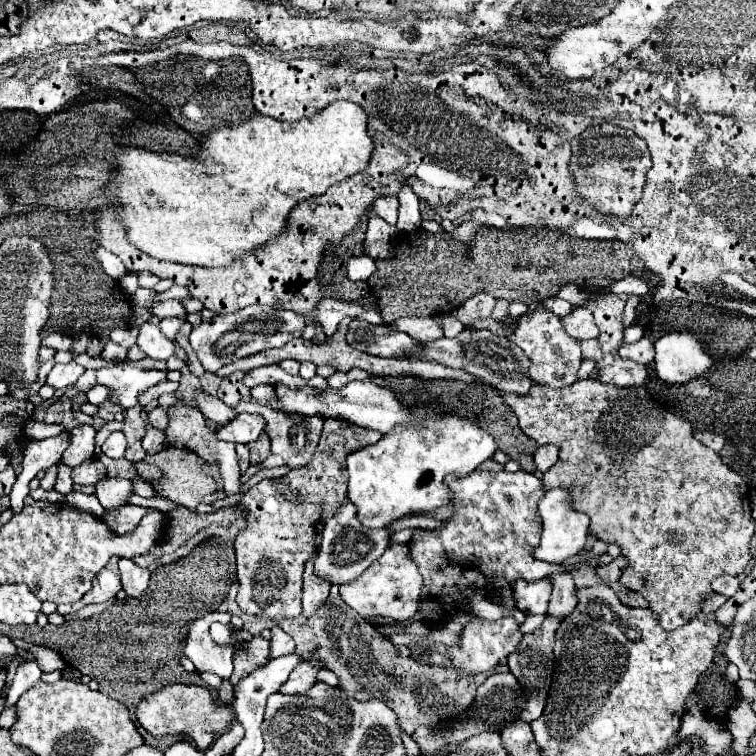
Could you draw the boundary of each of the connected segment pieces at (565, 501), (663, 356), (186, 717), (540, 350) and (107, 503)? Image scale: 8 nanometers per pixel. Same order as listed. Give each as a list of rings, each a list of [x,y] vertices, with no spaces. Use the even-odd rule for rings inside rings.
[[[554,488],[544,494],[544,498],[538,502],[538,516],[542,522],[542,536],[540,544],[534,548],[534,558],[536,560],[546,560],[552,564],[560,564],[568,556],[578,554],[588,538],[588,524],[590,518],[582,512],[572,512],[570,508],[570,492],[564,488]]]
[[[670,332],[654,342],[656,374],[664,382],[684,384],[712,366],[712,356],[690,332]]]
[[[172,684],[166,686],[150,696],[146,696],[138,706],[136,706],[136,718],[140,726],[150,732],[152,736],[180,736],[180,738],[190,738],[196,742],[200,750],[206,750],[212,746],[212,742],[228,732],[234,714],[230,706],[218,704],[218,700],[212,696],[212,692],[206,686],[196,686],[196,684]]]
[[[530,308],[526,314],[518,318],[514,330],[514,342],[524,350],[524,354],[532,360],[530,378],[548,388],[564,388],[576,382],[576,374],[580,370],[580,342],[566,334],[560,316],[544,308]]]
[[[106,476],[96,484],[96,496],[106,510],[118,510],[124,506],[130,492],[132,486],[128,486],[128,480],[110,480],[110,476]]]

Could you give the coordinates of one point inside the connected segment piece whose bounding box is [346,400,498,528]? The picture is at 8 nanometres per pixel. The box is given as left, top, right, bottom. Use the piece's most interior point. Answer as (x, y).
(403, 473)

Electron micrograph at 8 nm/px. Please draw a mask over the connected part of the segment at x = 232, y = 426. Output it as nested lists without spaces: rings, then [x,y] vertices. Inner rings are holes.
[[[238,414],[232,422],[218,428],[218,440],[230,440],[236,444],[254,442],[264,430],[264,418],[260,414]]]

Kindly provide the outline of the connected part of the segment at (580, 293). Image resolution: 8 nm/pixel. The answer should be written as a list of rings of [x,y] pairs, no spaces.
[[[573,284],[563,286],[559,290],[557,297],[567,300],[574,307],[586,306],[590,299],[587,291],[582,288],[578,288]]]

